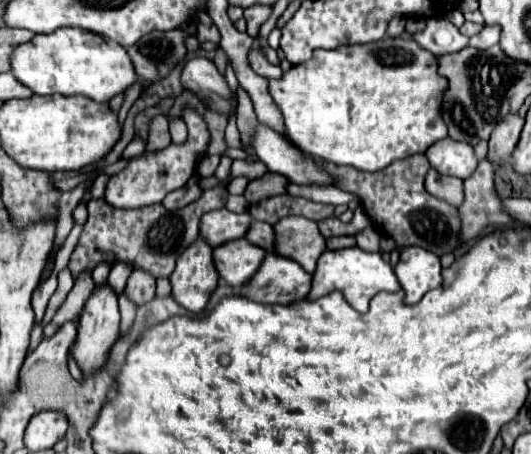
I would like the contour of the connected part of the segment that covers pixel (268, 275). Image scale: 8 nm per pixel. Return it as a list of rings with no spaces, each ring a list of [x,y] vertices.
[[[267,253],[259,273],[239,289],[241,297],[251,297],[253,301],[277,305],[295,303],[307,297],[311,289],[311,275],[303,271],[295,261]]]

